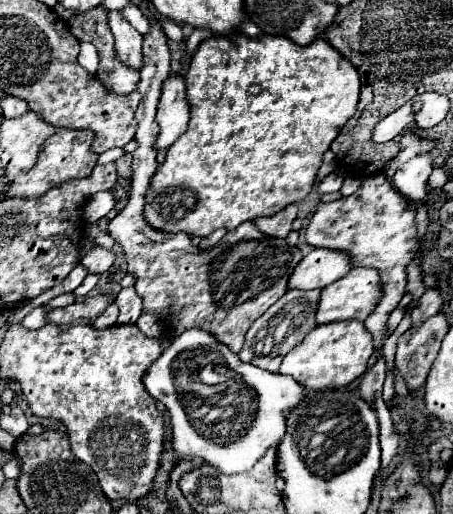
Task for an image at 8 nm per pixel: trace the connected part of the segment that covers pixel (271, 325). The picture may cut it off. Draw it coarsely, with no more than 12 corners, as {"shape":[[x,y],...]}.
{"shape":[[289,289],[247,331],[239,359],[277,373],[309,331],[321,289]]}

